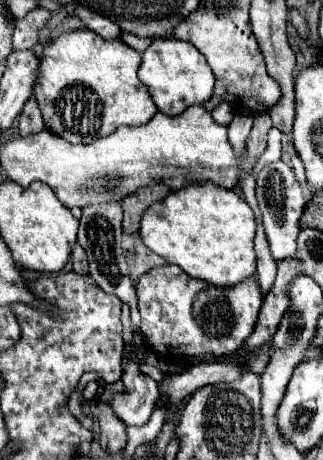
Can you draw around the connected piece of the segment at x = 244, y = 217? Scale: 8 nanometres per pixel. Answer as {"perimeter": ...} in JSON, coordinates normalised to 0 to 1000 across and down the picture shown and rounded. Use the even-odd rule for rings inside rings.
{"perimeter":[[[628,396],[567,404],[560,413],[523,417],[498,439],[467,443],[437,470],[430,513],[455,539],[511,561],[511,570],[560,578],[591,604],[635,609],[659,622],[721,622],[789,596],[789,496],[796,487],[783,474],[783,457],[728,413],[672,404],[666,396]]]}

